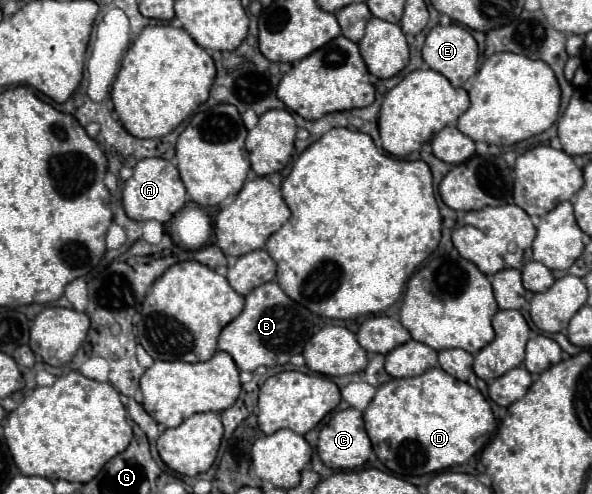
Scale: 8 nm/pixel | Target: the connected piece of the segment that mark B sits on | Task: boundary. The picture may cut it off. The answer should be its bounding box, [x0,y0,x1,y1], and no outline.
[219,280,315,372]

